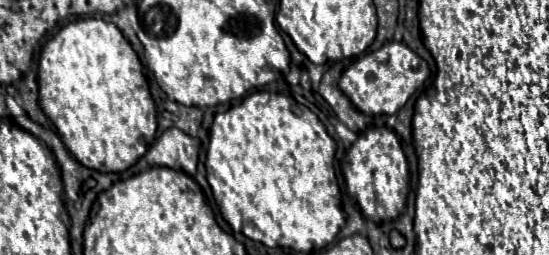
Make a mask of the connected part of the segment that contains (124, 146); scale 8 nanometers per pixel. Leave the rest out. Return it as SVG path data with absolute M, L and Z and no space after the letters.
M78 19L62 27L42 49L38 67L40 107L58 129L66 149L84 165L102 173L130 169L150 147L156 135L156 107L142 73L142 63L114 23L102 19Z

